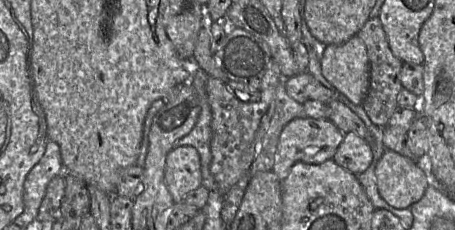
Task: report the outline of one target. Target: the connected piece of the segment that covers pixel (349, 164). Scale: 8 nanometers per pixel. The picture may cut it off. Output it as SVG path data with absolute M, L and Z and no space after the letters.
M355 132L344 134L333 160L352 174L359 175L372 163L373 151L370 144Z

